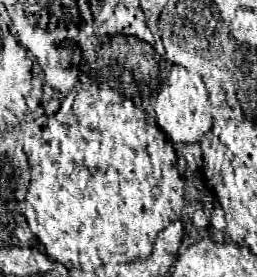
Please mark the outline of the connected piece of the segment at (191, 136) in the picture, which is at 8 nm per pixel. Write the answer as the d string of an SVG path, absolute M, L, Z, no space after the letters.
M179 65L171 67L169 79L163 83L159 95L153 103L157 125L165 131L165 135L171 143L198 143L199 139L211 129L211 111L207 101L207 89L203 85L203 79Z

